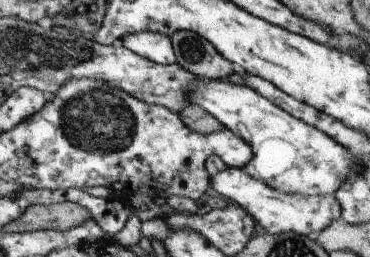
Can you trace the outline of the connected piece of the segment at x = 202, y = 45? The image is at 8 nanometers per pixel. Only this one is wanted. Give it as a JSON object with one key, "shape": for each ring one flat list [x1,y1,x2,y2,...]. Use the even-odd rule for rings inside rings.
{"shape":[[179,30,170,38,176,63,194,76,220,80,240,71,233,62,223,58,213,44,195,32]]}

